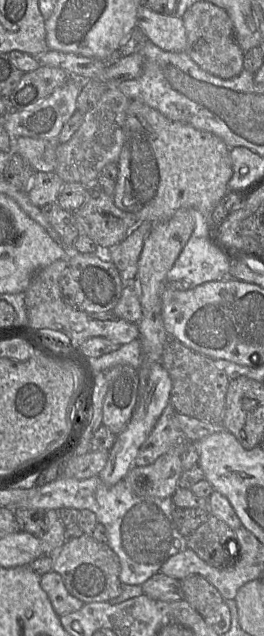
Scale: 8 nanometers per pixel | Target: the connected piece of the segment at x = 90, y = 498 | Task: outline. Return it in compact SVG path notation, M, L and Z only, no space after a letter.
M99 476L83 480L61 477L43 486L34 487L35 494L17 503L16 508L46 511L73 508L92 511L97 521L106 528L107 544L119 558L119 579L122 584L141 586L157 574L170 557L188 548L186 537L177 530L172 518L175 508L172 498L138 497L127 488L124 480L108 486Z

